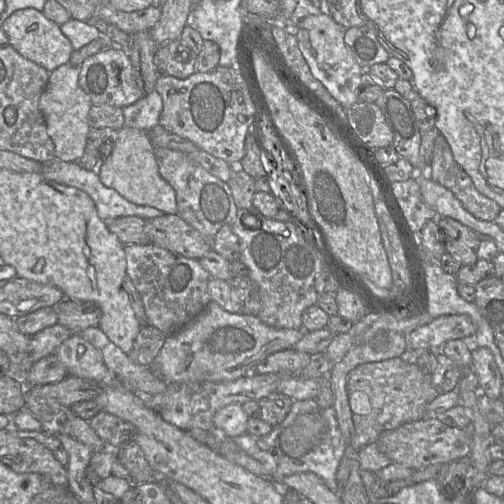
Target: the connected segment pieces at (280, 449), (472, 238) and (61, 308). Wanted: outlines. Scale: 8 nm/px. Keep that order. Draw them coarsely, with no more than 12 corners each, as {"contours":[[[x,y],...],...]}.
{"contours":[[[293,401],[266,436],[232,438],[267,477],[313,472],[339,493],[334,407]],[[450,217],[437,223],[446,252],[462,265],[475,265],[480,237]],[[64,299],[57,323],[73,333],[99,325],[93,302]]]}

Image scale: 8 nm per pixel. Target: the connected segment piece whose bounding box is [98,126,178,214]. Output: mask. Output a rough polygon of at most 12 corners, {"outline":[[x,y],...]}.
{"outline":[[117,131],[98,176],[136,205],[177,214],[148,131]]}

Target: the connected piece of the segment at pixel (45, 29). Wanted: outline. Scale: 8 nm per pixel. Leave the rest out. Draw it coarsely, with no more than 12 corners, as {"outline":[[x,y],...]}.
{"outline":[[34,8],[1,25],[8,45],[49,73],[74,51],[60,26]]}

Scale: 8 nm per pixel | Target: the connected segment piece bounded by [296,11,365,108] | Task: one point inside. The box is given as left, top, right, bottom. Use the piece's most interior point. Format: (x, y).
(320, 38)

